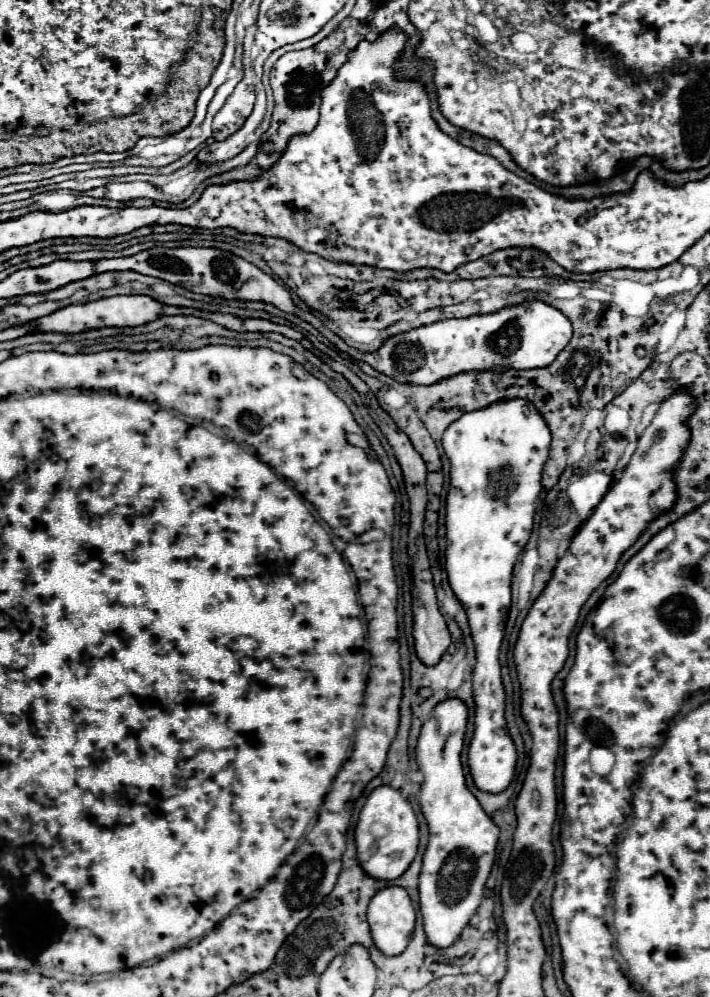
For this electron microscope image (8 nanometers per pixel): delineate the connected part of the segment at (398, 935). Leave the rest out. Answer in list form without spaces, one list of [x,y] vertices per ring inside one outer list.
[[[389,886],[373,896],[367,910],[367,922],[377,950],[393,958],[399,956],[411,940],[415,908],[403,888]]]

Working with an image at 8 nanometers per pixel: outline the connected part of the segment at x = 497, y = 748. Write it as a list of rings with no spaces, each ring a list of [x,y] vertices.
[[[501,400],[491,408],[467,412],[443,434],[443,450],[451,462],[451,482],[447,492],[445,516],[445,570],[451,590],[459,598],[471,628],[477,664],[473,670],[473,698],[475,698],[475,734],[467,752],[467,766],[479,790],[489,794],[503,792],[513,780],[517,752],[505,724],[505,690],[499,668],[499,648],[505,634],[505,620],[511,606],[511,574],[517,554],[525,548],[535,516],[535,500],[541,492],[541,468],[547,460],[551,434],[533,404],[525,400]]]

